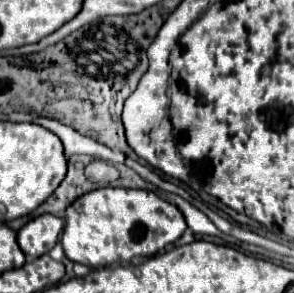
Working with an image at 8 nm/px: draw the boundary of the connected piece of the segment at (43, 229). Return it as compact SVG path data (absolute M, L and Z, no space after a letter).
M39 215L17 233L17 243L25 255L41 257L55 247L61 231L63 231L63 219L55 215Z

